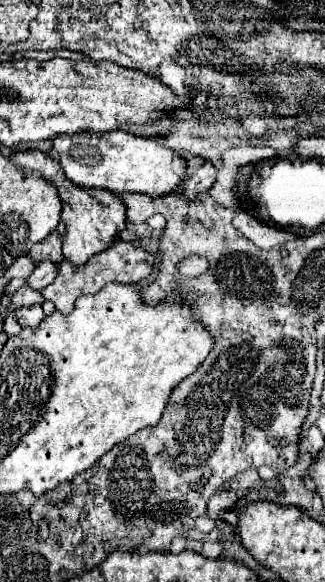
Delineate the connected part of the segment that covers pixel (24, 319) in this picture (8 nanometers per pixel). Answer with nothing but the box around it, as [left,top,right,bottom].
[16,305,44,327]

